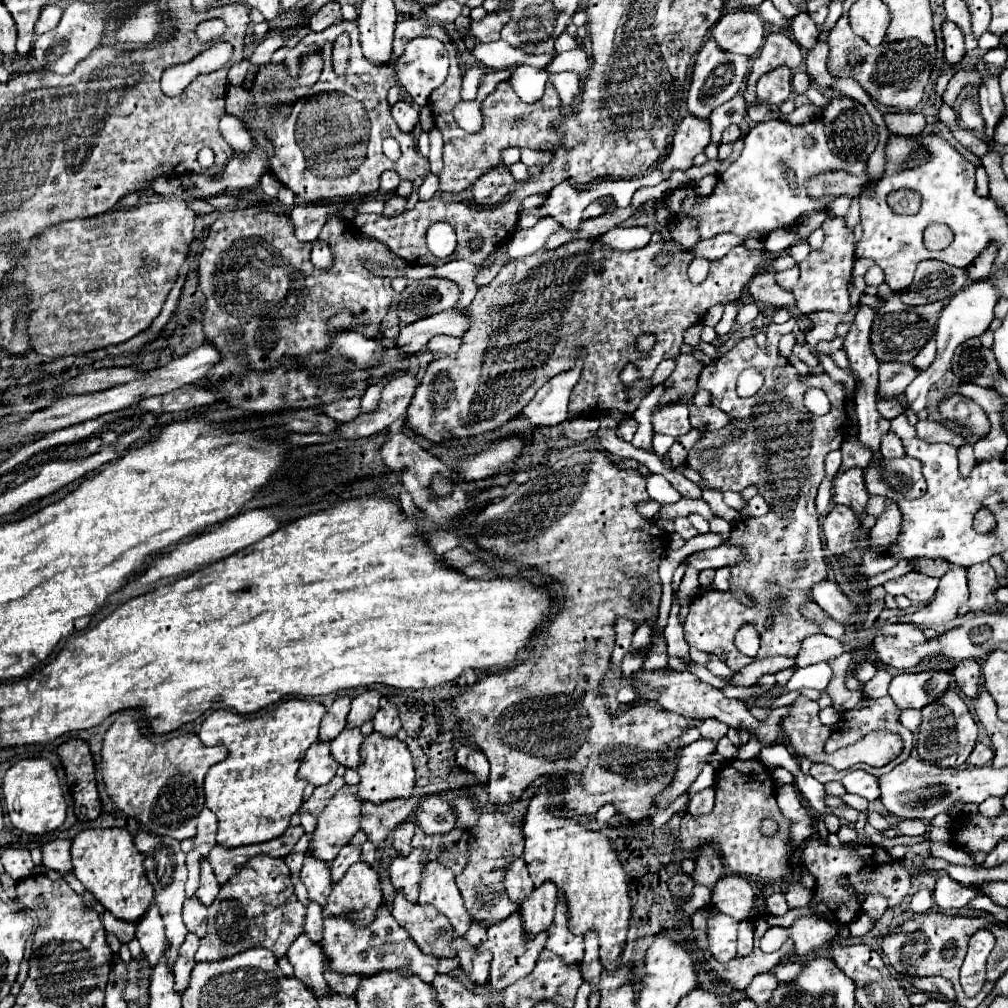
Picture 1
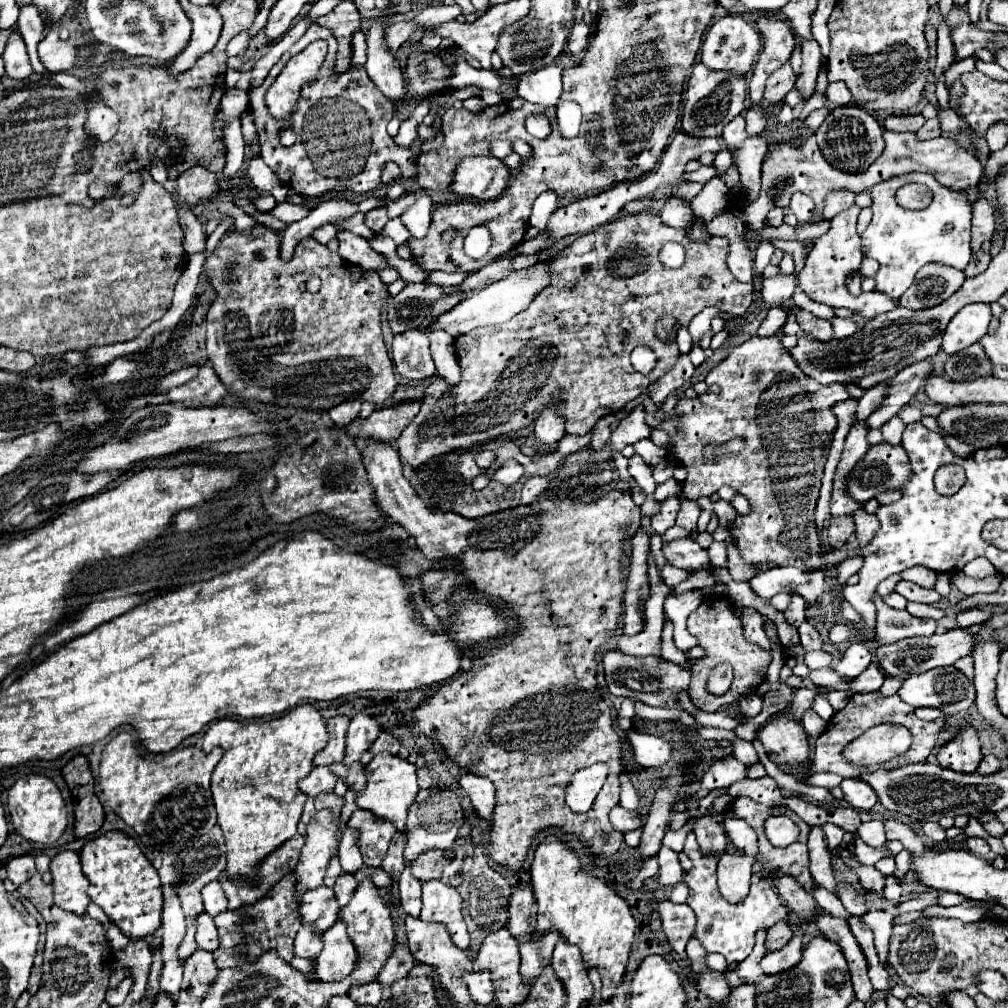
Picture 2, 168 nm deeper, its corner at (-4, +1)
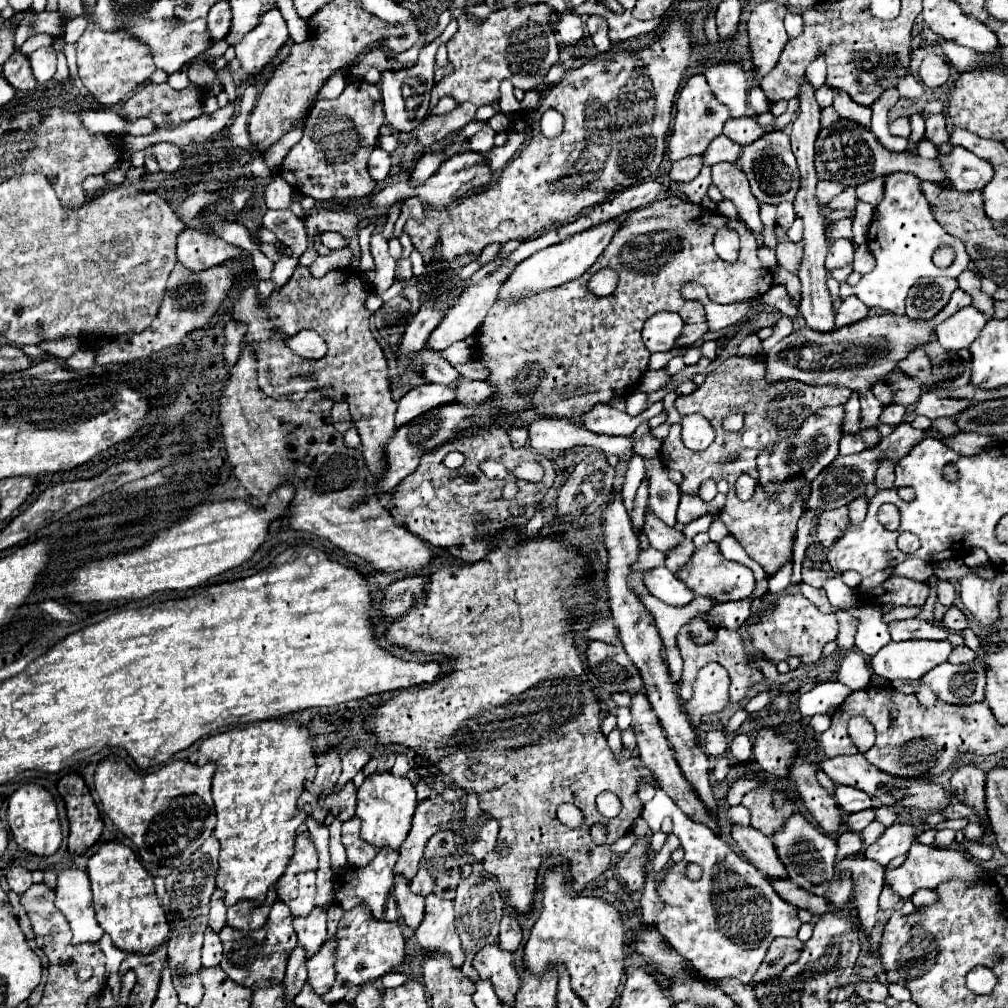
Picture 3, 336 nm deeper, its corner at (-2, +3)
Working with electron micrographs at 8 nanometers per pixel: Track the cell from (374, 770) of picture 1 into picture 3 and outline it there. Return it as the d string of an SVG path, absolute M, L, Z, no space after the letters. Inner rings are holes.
M390 772L366 778L358 790L358 802L356 802L356 818L360 818L362 822L360 838L372 844L374 848L390 846L392 850L400 850L400 844L410 832L416 806L418 806L416 790L408 778L398 778Z

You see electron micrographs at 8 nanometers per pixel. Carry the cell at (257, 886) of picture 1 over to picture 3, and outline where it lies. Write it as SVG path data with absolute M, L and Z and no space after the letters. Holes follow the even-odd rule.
M276 902L272 906L270 918L264 928L254 932L242 932L242 930L226 926L220 932L220 940L224 944L224 958L220 968L228 974L230 980L246 988L264 988L264 986L280 984L284 980L288 956L296 948L296 942L298 942L296 932L292 928L292 914L288 906L284 906L284 902Z

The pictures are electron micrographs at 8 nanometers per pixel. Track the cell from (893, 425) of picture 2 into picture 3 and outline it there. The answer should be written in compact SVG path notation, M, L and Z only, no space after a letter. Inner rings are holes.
M890 404L882 410L880 414L880 422L882 424L900 424L904 420L904 412L906 408L904 406L898 406L898 404Z

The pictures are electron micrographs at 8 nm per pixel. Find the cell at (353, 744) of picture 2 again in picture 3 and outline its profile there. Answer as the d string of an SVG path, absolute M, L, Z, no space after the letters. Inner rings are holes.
M350 748L350 750L346 750L342 754L342 774L340 774L338 782L336 782L334 792L342 790L368 764L368 760L370 760L370 756L362 748Z

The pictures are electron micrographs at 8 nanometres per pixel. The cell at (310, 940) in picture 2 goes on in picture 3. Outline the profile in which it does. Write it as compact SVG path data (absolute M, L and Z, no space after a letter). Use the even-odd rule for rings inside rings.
M296 946L290 954L288 970L286 970L286 978L284 978L286 998L294 1000L304 984L306 984L306 954L304 954L304 950L300 950L300 946Z

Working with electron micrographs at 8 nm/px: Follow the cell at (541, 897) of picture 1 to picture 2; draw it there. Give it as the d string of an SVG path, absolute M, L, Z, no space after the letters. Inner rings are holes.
M542 934L538 938L534 936L528 942L520 944L522 978L526 978L528 982L538 978L542 968L546 964L550 964L550 960L552 960L552 950L554 950L556 940L558 940L558 934Z

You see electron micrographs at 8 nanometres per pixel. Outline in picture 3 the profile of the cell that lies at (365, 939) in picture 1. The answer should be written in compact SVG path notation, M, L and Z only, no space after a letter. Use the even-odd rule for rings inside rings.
M328 940L326 946L322 946L320 952L306 962L308 984L318 996L326 994L334 984L334 952L336 952L336 940Z

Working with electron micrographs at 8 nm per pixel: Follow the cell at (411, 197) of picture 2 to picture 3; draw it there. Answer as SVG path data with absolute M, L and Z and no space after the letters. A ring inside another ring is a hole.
M372 234L370 250L374 256L375 277L372 282L376 292L386 291L395 281L395 260L389 255L388 241L382 234Z

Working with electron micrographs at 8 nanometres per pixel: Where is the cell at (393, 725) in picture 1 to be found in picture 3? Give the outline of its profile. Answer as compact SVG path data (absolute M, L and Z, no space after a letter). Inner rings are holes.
M384 754L380 758L372 758L366 768L364 768L364 774L366 776L372 776L376 772L390 772L392 766L394 766L394 760L396 760L396 754Z

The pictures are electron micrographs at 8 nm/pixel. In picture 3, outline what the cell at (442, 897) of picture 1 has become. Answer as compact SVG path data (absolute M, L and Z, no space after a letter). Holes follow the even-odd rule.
M426 896L426 912L424 912L424 922L420 928L414 932L418 946L424 954L448 954L452 958L454 968L462 968L464 964L464 950L460 948L460 938L456 934L454 926L454 904L450 900L438 898L438 896Z

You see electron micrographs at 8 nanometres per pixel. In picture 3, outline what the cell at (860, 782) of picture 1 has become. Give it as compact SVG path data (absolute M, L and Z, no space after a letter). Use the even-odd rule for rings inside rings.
M838 786L836 788L836 802L838 806L846 812L846 814L854 814L860 810L866 810L872 806L872 800L866 792L860 792L856 788L848 788L848 786Z

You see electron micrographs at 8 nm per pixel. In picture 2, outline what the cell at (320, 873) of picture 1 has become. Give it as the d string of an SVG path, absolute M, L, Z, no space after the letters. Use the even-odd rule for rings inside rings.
M320 886L316 890L306 890L300 902L302 922L314 926L318 934L326 932L338 920L338 900L332 888Z

